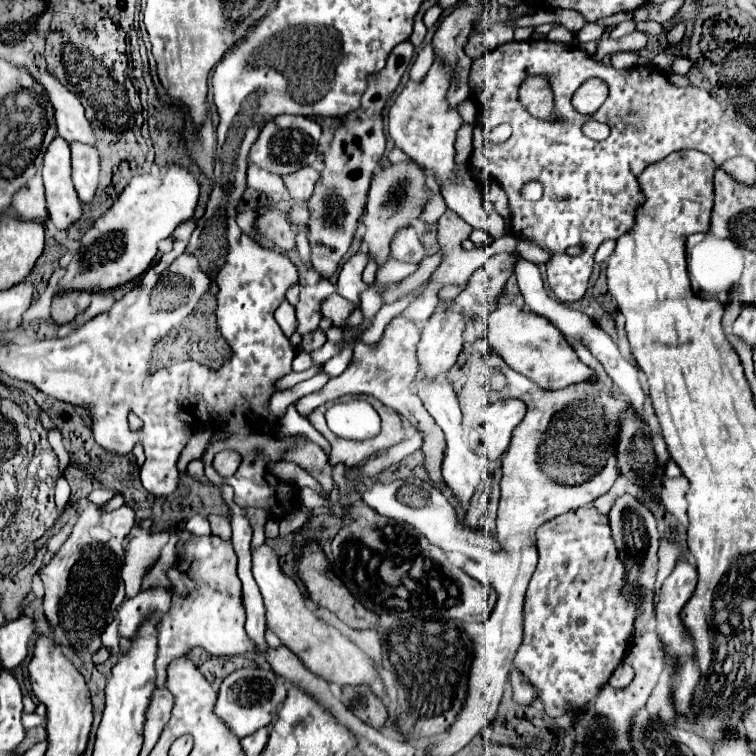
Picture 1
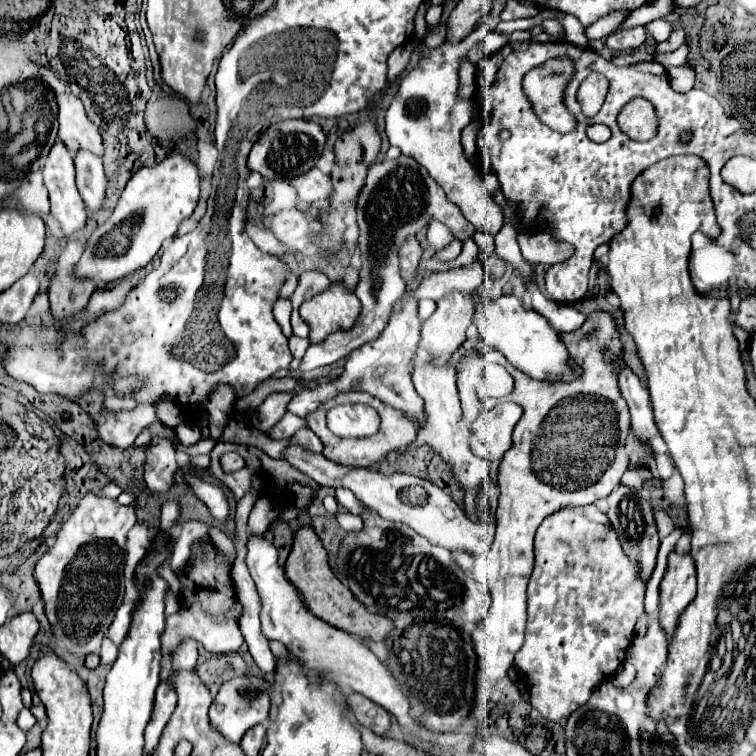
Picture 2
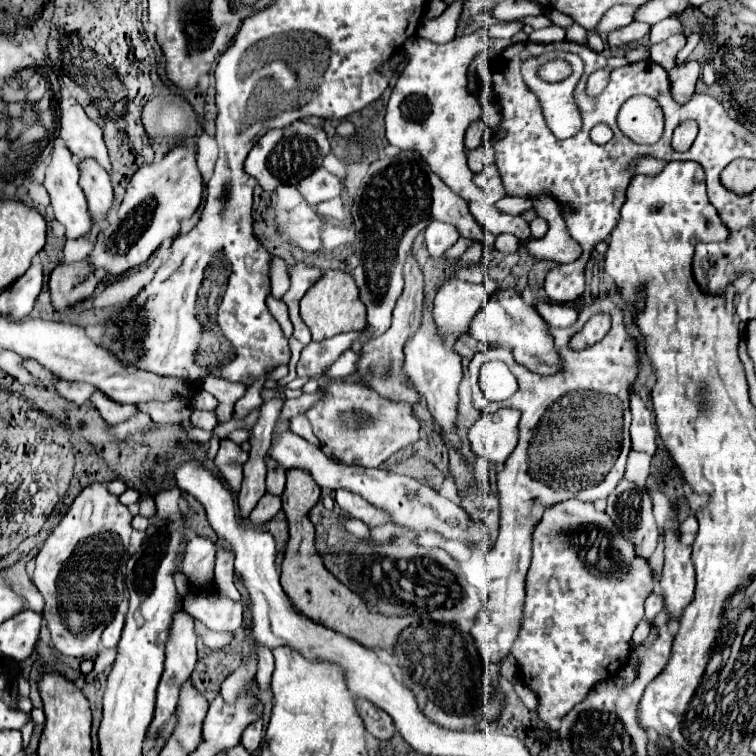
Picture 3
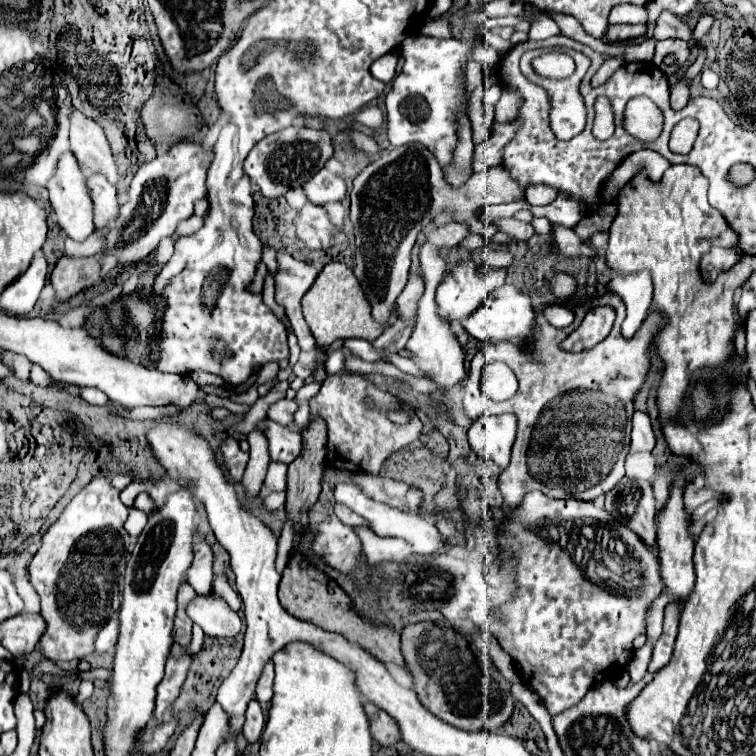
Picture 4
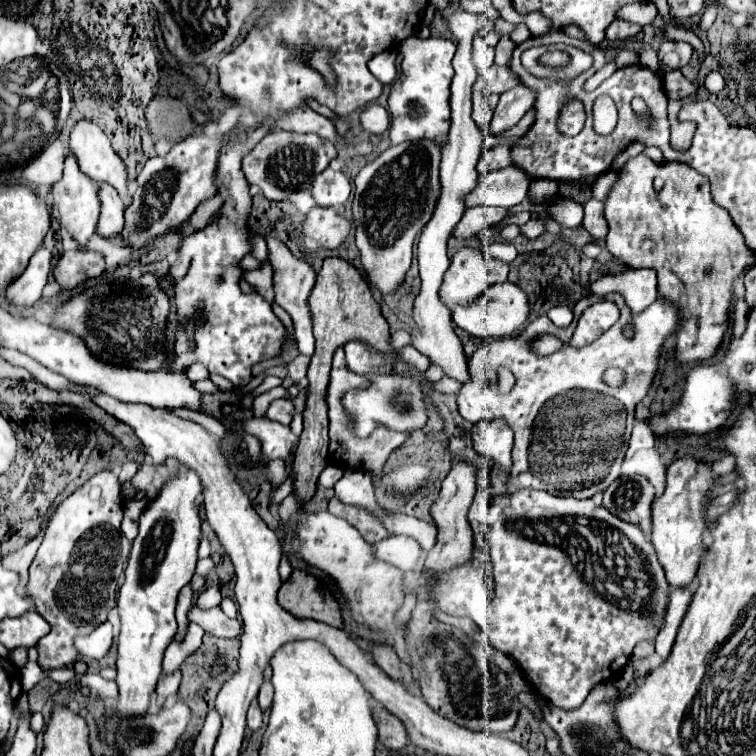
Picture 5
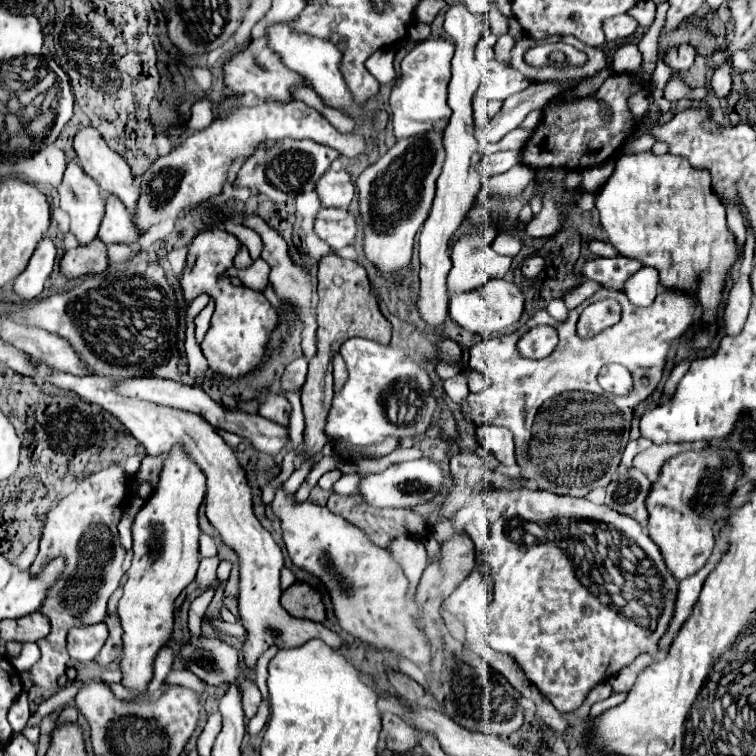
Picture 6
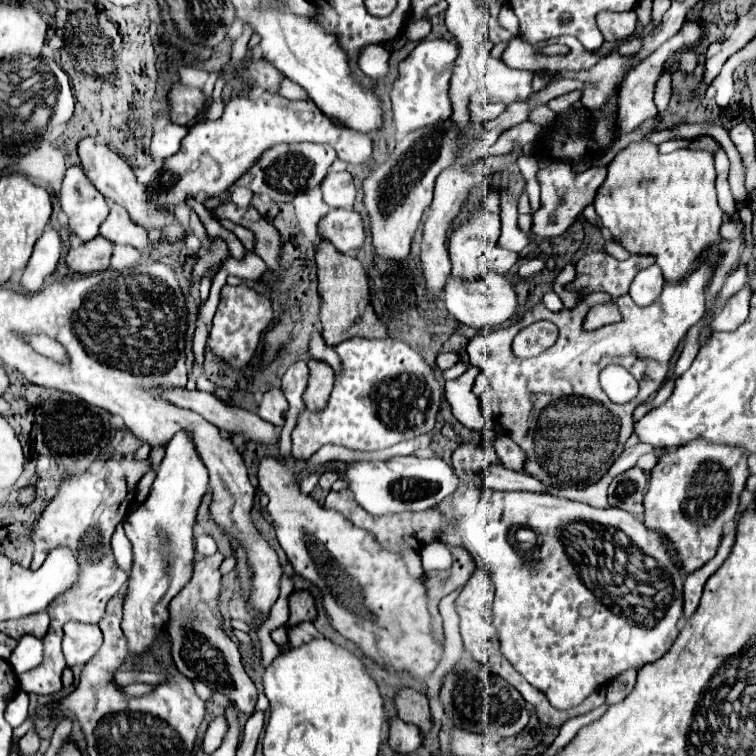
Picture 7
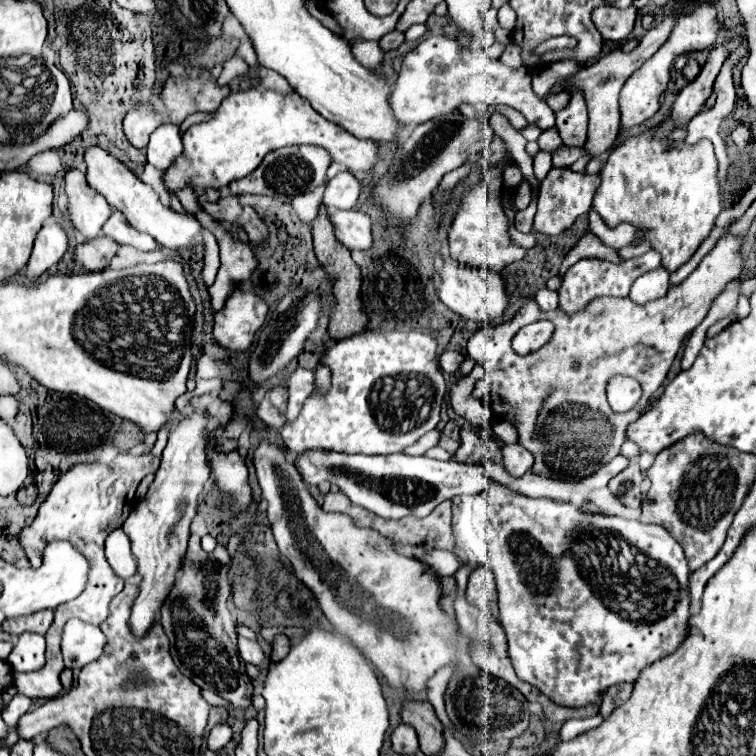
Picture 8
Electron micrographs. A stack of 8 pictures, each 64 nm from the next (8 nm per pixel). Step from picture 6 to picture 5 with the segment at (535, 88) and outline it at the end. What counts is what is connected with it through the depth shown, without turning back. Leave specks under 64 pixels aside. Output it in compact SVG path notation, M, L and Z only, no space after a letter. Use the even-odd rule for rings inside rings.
M516 86L500 96L500 102L494 110L492 132L494 136L512 128L534 104L534 92L526 86Z

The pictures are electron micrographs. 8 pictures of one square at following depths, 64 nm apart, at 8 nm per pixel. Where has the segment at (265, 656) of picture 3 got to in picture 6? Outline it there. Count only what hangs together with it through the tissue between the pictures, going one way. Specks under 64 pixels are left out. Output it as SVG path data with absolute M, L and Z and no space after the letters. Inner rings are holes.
M262 700L262 704L260 704L260 708L258 708L258 714L248 722L248 732L254 736L254 734L258 734L262 728L264 728L264 724L266 724L266 720L268 720L268 714L270 714L270 704L268 704L268 700Z

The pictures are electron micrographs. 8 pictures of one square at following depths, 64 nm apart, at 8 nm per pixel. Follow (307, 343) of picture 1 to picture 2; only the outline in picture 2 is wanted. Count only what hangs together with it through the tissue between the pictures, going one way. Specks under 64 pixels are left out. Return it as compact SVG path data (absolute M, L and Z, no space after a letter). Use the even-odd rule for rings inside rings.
M332 284L326 292L304 302L300 314L310 324L310 344L318 344L328 334L354 326L360 316L360 300L342 284Z

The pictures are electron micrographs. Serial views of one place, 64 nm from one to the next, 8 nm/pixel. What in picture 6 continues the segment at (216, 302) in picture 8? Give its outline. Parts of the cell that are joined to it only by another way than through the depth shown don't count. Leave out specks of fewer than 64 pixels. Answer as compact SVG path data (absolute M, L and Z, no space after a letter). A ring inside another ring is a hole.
M258 258L254 260L254 264L246 270L230 270L230 276L238 276L248 288L254 288L258 292L264 292L264 288L268 286L268 274L270 274L270 266L266 260ZM210 302L198 316L196 316L196 340L202 342L208 326L210 326L210 318L212 318L212 312L214 312L214 302Z

